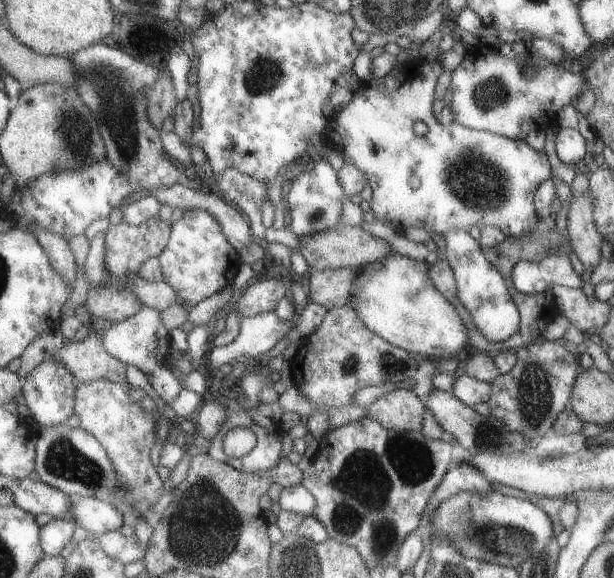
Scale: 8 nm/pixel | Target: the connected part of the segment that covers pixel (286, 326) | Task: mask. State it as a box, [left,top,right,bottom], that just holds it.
[208,306,295,370]

